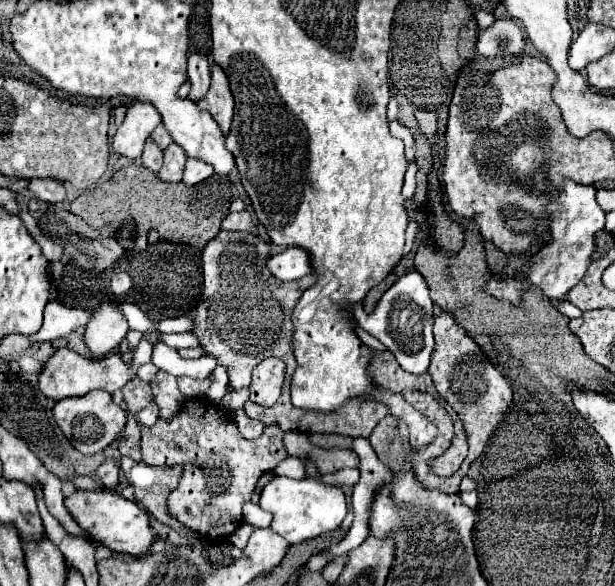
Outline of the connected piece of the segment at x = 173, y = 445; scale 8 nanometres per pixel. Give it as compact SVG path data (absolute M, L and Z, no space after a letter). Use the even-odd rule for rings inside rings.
M188 401L182 411L178 411L170 421L158 419L152 427L142 429L142 461L148 465L160 465L160 467L174 467L182 465L182 477L178 481L178 487L170 493L170 499L166 505L170 507L170 515L174 515L182 525L200 531L206 535L206 529L210 529L210 535L214 541L226 539L226 531L234 531L240 525L242 519L242 503L250 501L254 487L262 473L274 469L284 457L288 457L284 445L282 445L282 433L276 423L266 425L264 433L256 439L244 439L232 419L228 419L222 411L216 409L212 403L204 401Z

